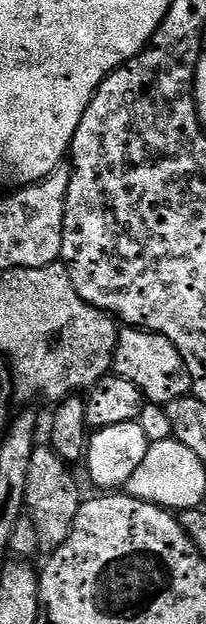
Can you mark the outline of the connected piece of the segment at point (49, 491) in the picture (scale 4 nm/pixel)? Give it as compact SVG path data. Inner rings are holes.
M44 444L35 448L27 475L26 509L38 528L39 549L45 554L53 553L67 540L83 501L71 470L72 467L52 447Z

